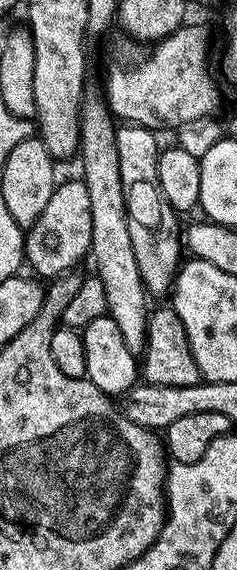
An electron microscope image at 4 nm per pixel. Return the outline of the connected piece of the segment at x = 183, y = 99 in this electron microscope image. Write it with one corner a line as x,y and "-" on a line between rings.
184,23
165,39
154,42
148,53
142,53
140,42
118,35
107,45
107,93
105,100
112,117
123,123
144,125
146,129
175,129
207,117
219,105
219,89
207,70
207,33
199,25

